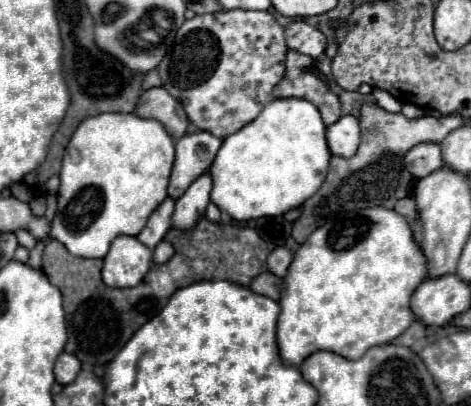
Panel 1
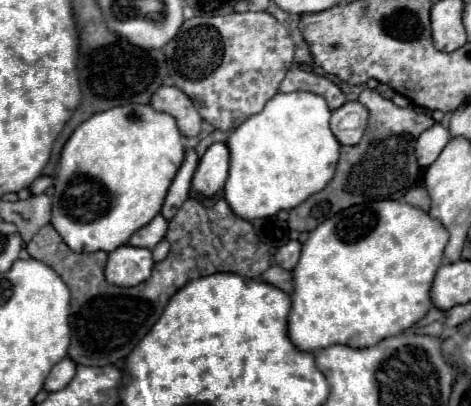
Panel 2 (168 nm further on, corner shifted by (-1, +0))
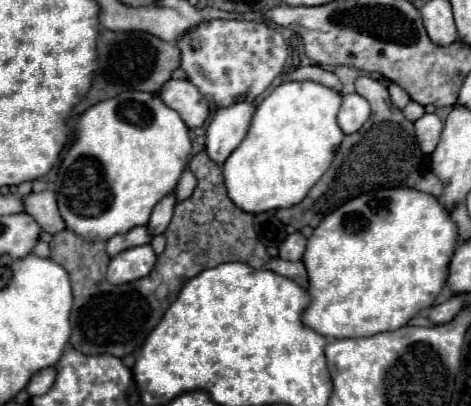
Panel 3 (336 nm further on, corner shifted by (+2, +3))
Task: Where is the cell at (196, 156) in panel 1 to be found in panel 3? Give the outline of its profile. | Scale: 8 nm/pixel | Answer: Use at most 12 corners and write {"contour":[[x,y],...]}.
{"contour":[[167,195],[155,205],[145,225],[151,237],[167,229],[175,195]]}

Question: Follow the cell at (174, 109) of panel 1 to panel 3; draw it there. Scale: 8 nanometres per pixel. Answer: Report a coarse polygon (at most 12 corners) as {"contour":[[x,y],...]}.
{"contour":[[171,79],[161,99],[187,127],[201,127],[209,101],[187,79]]}

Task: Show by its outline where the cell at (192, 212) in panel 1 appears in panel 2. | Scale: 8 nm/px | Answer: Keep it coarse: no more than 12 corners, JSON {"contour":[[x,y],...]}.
{"contour":[[212,144],[200,158],[192,192],[212,198],[228,178],[228,148]]}

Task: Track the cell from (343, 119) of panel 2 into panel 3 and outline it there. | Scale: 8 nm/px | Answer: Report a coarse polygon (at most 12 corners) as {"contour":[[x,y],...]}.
{"contour":[[357,93],[343,95],[337,123],[343,133],[363,127],[369,101]]}

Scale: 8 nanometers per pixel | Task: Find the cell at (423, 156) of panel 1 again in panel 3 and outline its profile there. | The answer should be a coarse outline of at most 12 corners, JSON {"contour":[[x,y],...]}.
{"contour":[[435,113],[415,121],[425,155],[435,151],[443,123]]}

